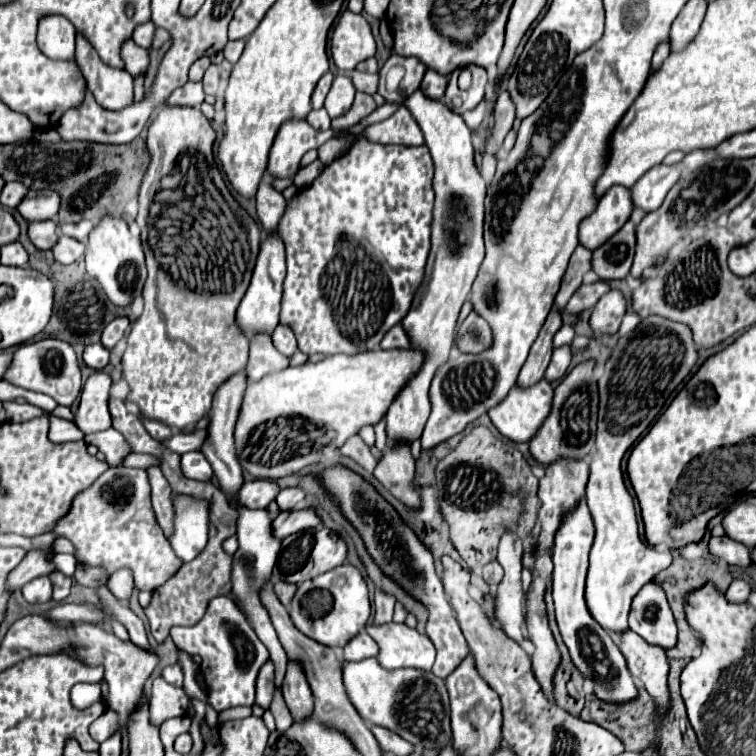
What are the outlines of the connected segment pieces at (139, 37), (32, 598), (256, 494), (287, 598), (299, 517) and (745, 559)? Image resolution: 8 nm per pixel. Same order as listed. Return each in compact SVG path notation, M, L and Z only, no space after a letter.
M152 22L140 24L140 26L134 28L134 42L136 42L136 44L142 44L142 46L146 46L146 48L150 48L152 34L154 34L154 24L152 24Z
M38 576L34 580L30 580L24 588L22 594L26 598L26 602L48 602L52 598L52 584L48 580L48 576Z
M248 480L242 484L238 502L246 508L268 508L268 504L278 496L280 486L272 480Z
M278 582L278 584L274 584L274 592L276 592L278 600L280 600L286 608L290 606L290 602L292 602L296 590L298 590L296 584L286 584L286 582Z
M300 508L300 510L286 510L280 512L274 518L274 536L284 538L290 536L294 532L306 530L306 528L314 528L318 526L322 520L320 516L314 512L314 508Z
M712 536L708 540L708 552L718 558L724 560L728 564L736 564L736 566L750 566L750 548L746 548L744 544L738 544L726 536Z

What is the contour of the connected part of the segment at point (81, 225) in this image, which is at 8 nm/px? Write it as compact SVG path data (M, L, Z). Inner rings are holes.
M80 220L80 222L76 222L76 224L62 224L62 226L60 226L60 232L62 232L64 236L72 236L72 238L84 242L92 226L94 226L94 224L92 224L90 220Z

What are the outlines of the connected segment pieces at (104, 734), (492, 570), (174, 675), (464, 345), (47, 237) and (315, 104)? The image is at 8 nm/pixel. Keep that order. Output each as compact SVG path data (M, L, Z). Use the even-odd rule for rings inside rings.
M108 708L100 717L90 725L89 733L98 743L108 739L119 727L117 714Z
M490 562L490 564L486 564L482 576L484 576L486 584L490 584L490 588L494 590L500 584L500 580L502 580L502 566L498 566L496 562Z
M178 664L166 666L164 672L162 672L162 676L164 676L164 680L170 682L172 686L182 686L182 670L180 670Z
M470 312L458 330L456 346L460 348L460 352L480 354L480 352L488 350L492 346L492 342L494 342L494 336L492 336L488 322L482 320L476 312Z
M54 220L32 222L28 228L28 236L36 244L36 248L50 250L58 242L58 226Z
M326 72L326 74L320 78L320 82L318 82L318 86L316 86L314 94L312 94L312 108L314 108L314 110L320 110L320 108L324 106L324 98L326 98L326 94L328 94L328 90L330 90L332 80L334 80L332 72Z

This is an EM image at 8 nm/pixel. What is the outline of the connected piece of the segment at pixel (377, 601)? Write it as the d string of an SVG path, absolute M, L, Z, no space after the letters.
M376 588L376 594L374 594L374 608L376 608L374 622L390 622L392 612L394 612L394 602L396 602L396 598L392 594Z

